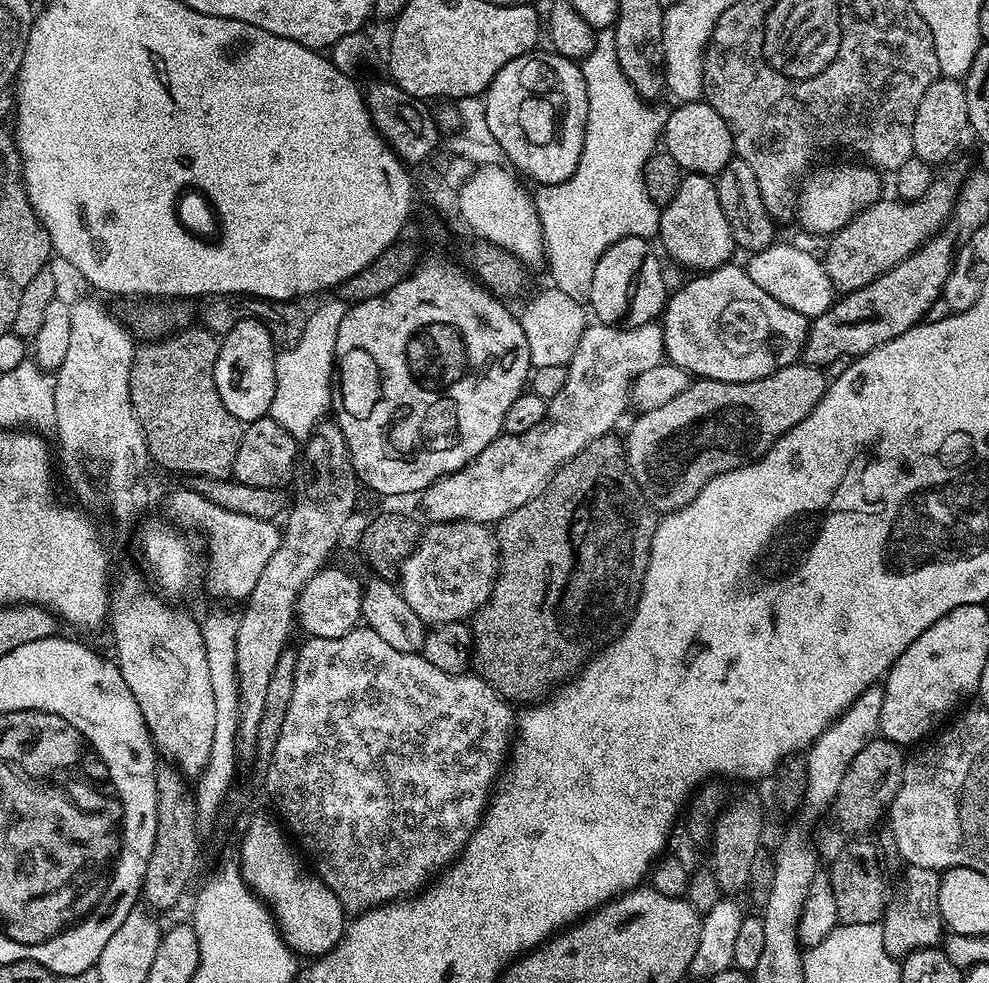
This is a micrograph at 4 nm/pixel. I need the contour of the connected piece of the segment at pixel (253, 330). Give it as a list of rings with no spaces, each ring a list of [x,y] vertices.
[[[243,320],[238,322],[238,326],[234,326],[228,332],[223,333],[218,358],[214,366],[214,382],[218,386],[218,398],[222,398],[222,406],[226,406],[226,410],[230,410],[230,414],[234,414],[234,418],[238,418],[243,425],[248,425],[256,419],[262,419],[269,415],[275,394],[277,353],[278,349],[270,338],[267,326],[258,320]]]

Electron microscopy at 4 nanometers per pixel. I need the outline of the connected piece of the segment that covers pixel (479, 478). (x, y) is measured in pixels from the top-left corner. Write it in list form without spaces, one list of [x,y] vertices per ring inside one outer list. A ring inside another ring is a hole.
[[[599,322],[589,323],[582,334],[582,342],[578,342],[578,350],[574,350],[574,358],[566,365],[565,385],[548,401],[546,418],[542,418],[534,430],[526,430],[526,434],[521,436],[501,434],[464,468],[451,472],[424,489],[422,499],[424,512],[429,516],[427,519],[432,522],[469,520],[492,526],[506,514],[518,510],[518,506],[530,502],[530,498],[539,494],[554,473],[574,458],[574,454],[615,429],[612,427],[623,418],[624,411],[629,411],[634,378],[650,370],[650,366],[658,366],[664,359],[664,330],[659,323],[643,324],[637,328],[611,328]]]

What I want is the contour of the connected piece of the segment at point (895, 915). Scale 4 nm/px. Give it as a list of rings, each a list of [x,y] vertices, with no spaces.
[[[912,862],[904,872],[904,885],[900,893],[889,899],[885,910],[882,927],[884,945],[891,956],[903,958],[919,948],[930,948],[939,945],[942,940],[942,921],[938,910],[938,886],[940,872],[927,868],[921,862]]]

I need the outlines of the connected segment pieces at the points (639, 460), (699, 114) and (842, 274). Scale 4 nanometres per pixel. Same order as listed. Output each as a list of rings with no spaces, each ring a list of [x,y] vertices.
[[[797,362],[782,366],[766,378],[754,382],[718,382],[717,380],[693,379],[678,398],[658,406],[658,410],[639,413],[626,435],[626,455],[628,468],[636,477],[640,491],[648,504],[660,514],[676,512],[685,508],[702,490],[700,480],[708,476],[709,461],[687,461],[688,476],[668,476],[674,466],[672,460],[672,432],[688,432],[692,444],[712,443],[724,448],[724,453],[714,460],[721,472],[729,472],[750,464],[759,456],[764,456],[802,418],[818,406],[830,383],[825,369],[812,364]]]
[[[680,102],[675,106],[677,108],[669,111],[664,118],[663,151],[669,152],[685,173],[713,178],[719,176],[720,171],[734,158],[730,126],[726,126],[718,110],[706,102]]]
[[[956,168],[943,169],[944,177],[933,179],[922,198],[905,202],[899,198],[881,198],[856,213],[852,221],[831,237],[828,249],[822,252],[822,263],[833,289],[843,294],[853,292],[886,274],[898,262],[920,249],[931,236],[937,235],[949,223],[956,207],[956,197],[966,179]]]

